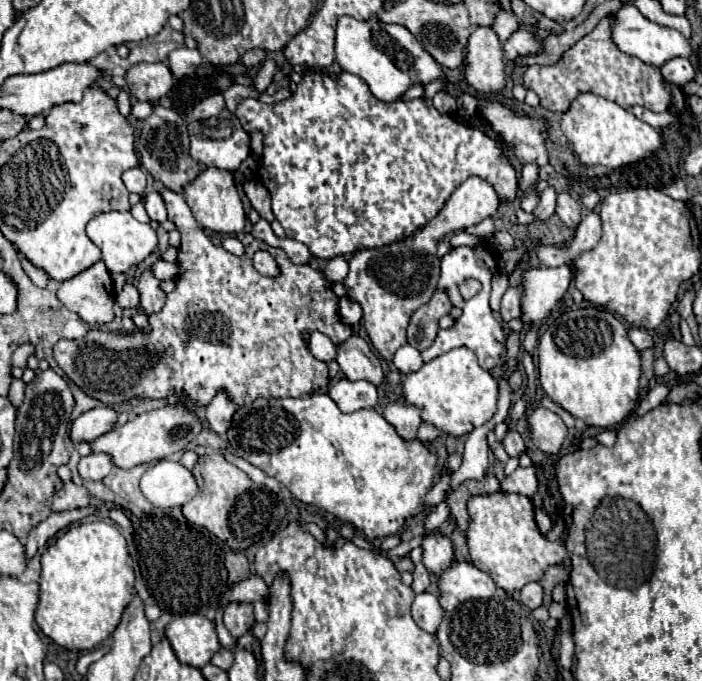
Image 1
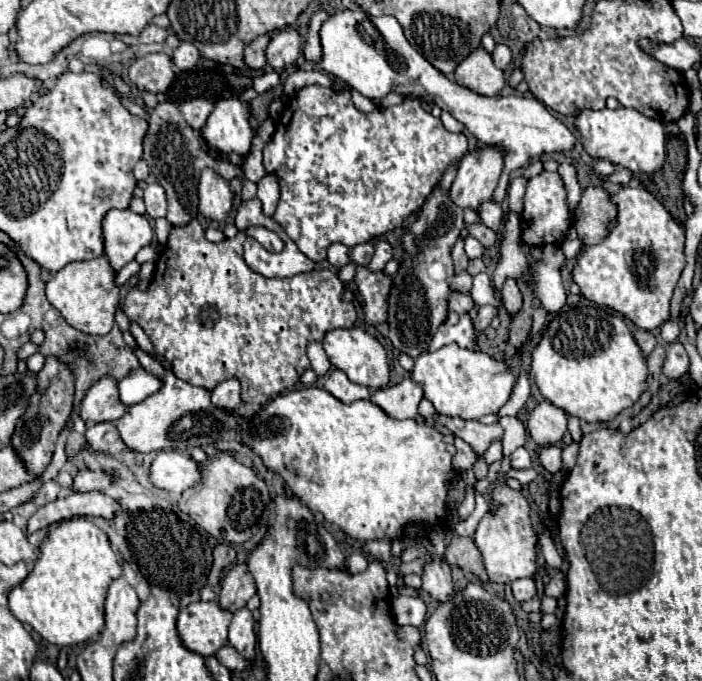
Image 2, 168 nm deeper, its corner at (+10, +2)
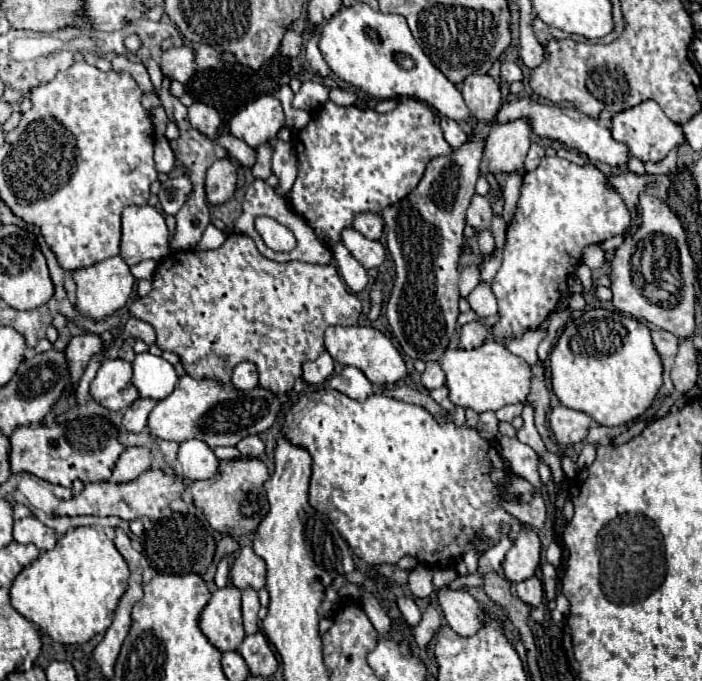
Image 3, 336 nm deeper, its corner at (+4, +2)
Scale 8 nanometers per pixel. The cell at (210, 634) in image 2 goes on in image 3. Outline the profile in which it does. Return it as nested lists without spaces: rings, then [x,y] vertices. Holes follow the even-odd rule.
[[[234,586],[216,590],[210,602],[200,612],[198,626],[202,634],[208,638],[208,642],[216,646],[220,652],[236,650],[244,640],[242,614],[240,614],[240,590],[236,590]]]

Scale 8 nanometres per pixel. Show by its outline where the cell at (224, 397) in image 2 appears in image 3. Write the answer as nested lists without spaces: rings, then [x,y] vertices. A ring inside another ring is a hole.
[[[242,362],[234,368],[234,374],[232,374],[232,386],[236,390],[252,390],[258,386],[258,372],[256,372],[256,366],[252,366],[252,362]]]

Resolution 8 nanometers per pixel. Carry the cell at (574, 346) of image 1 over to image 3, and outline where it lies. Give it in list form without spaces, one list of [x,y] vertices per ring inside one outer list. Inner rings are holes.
[[[602,308],[586,310],[582,316],[566,324],[558,344],[550,350],[550,374],[552,390],[558,400],[572,410],[588,414],[602,426],[620,426],[638,418],[654,400],[662,386],[662,362],[654,350],[650,330],[636,318]]]

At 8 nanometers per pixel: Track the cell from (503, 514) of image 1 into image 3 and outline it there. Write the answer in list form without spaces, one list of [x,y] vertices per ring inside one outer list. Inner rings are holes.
[[[522,526],[518,538],[504,558],[504,574],[510,582],[522,582],[536,574],[540,564],[540,538],[532,528]]]

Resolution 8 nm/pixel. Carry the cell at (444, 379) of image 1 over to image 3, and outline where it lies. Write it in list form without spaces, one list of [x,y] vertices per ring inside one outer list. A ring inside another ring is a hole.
[[[486,340],[480,348],[462,350],[448,348],[440,358],[440,366],[446,372],[446,388],[452,404],[472,408],[474,412],[498,412],[502,406],[526,402],[530,392],[530,364],[520,356],[510,354],[500,342]]]

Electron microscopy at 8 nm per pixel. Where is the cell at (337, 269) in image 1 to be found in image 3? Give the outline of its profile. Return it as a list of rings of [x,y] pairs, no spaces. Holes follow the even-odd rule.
[[[346,228],[342,232],[342,244],[348,248],[348,252],[364,266],[364,268],[376,268],[384,260],[384,248],[380,242],[372,242],[364,238],[354,228]]]

